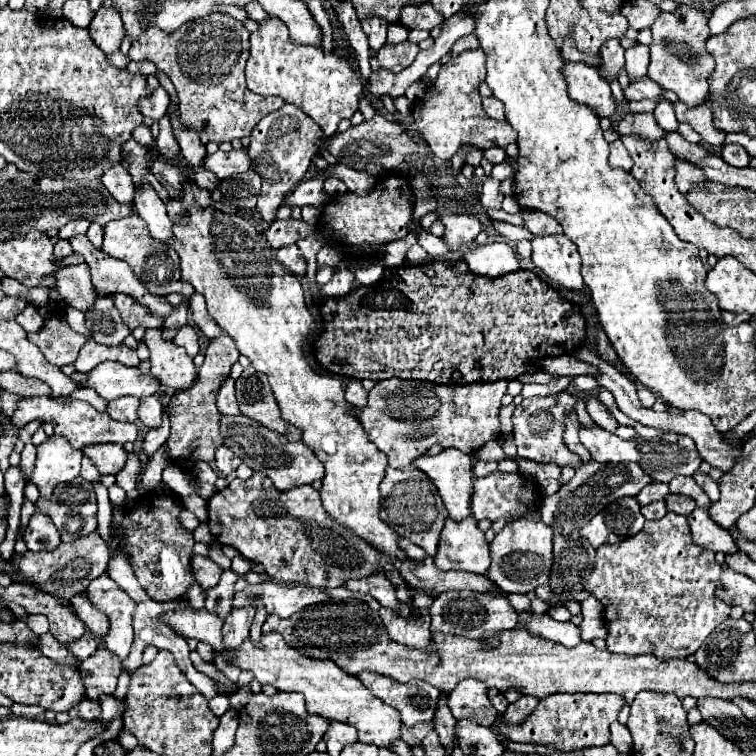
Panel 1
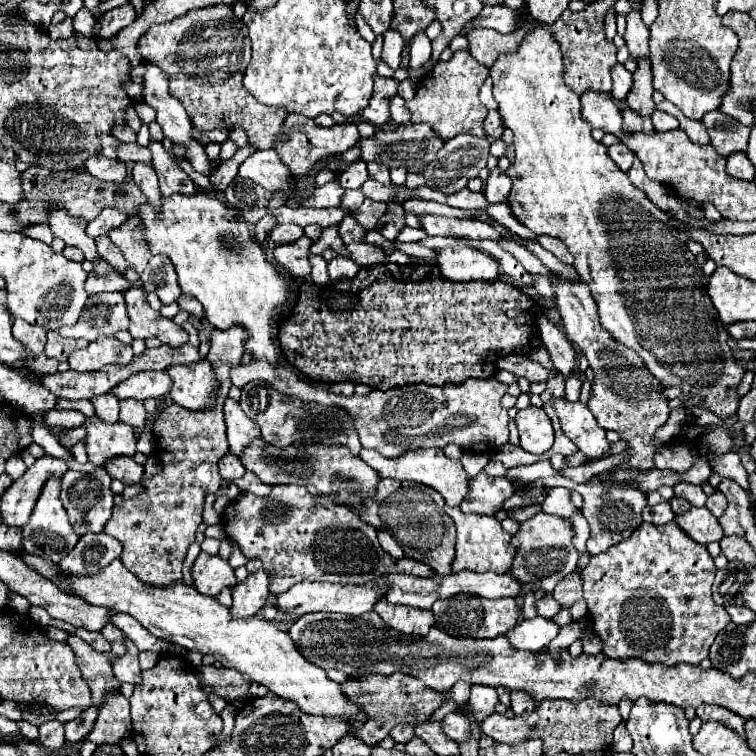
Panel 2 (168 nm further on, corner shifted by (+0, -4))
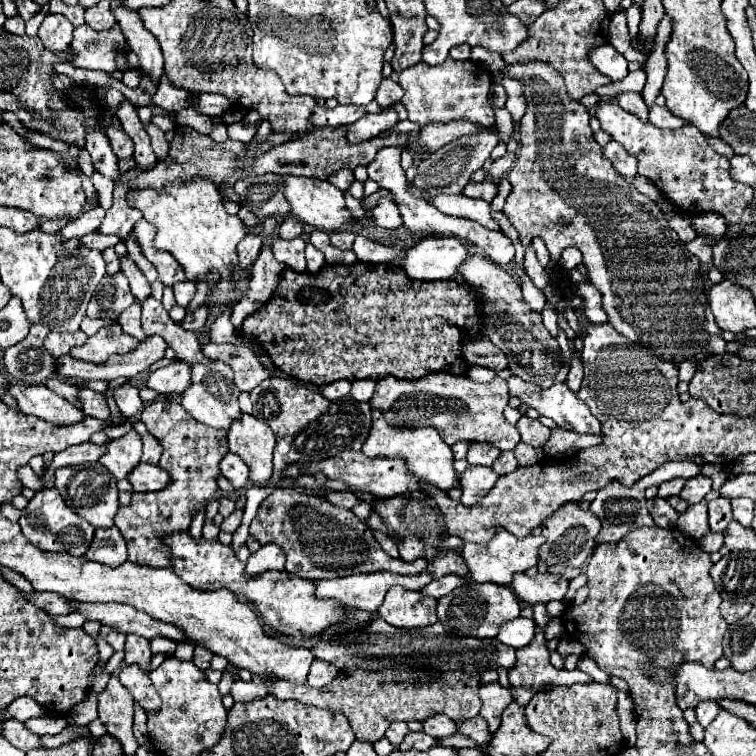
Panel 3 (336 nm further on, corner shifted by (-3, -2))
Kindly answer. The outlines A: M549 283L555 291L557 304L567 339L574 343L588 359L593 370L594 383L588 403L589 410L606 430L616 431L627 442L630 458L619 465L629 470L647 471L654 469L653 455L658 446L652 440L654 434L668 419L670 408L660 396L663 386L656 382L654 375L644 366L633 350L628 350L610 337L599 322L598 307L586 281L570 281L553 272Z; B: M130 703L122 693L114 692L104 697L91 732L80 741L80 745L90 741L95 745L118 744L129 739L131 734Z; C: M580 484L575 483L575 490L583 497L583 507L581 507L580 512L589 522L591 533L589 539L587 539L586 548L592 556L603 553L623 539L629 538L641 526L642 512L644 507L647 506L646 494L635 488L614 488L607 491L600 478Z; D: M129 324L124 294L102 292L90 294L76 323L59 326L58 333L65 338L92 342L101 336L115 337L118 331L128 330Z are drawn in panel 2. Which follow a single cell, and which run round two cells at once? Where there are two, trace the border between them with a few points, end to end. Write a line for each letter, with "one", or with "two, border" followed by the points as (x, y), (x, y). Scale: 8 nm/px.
A: one
B: one
C: one
D: one

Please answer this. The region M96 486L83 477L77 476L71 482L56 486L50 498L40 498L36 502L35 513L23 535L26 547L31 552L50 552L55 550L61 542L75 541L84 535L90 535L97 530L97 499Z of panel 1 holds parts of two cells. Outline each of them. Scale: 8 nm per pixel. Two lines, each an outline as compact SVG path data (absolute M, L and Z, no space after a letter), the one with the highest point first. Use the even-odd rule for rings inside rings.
M77 476L71 482L65 482L56 486L56 490L50 498L40 498L36 502L36 508L40 511L47 512L51 516L51 520L59 533L62 542L75 541L84 535L90 535L97 530L97 499L95 494L96 486L89 481L85 481L83 477Z
M35 509L23 535L26 547L31 552L50 552L62 542L61 534L47 512Z

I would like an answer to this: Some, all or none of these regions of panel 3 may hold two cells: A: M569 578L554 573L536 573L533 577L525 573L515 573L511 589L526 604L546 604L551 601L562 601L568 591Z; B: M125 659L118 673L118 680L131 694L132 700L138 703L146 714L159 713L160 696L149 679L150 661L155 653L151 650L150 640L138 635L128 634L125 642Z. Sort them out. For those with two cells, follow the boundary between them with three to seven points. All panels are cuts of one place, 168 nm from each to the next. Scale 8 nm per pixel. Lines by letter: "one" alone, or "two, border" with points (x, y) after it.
A: one
B: two, border (123, 665), (135, 664), (148, 674)

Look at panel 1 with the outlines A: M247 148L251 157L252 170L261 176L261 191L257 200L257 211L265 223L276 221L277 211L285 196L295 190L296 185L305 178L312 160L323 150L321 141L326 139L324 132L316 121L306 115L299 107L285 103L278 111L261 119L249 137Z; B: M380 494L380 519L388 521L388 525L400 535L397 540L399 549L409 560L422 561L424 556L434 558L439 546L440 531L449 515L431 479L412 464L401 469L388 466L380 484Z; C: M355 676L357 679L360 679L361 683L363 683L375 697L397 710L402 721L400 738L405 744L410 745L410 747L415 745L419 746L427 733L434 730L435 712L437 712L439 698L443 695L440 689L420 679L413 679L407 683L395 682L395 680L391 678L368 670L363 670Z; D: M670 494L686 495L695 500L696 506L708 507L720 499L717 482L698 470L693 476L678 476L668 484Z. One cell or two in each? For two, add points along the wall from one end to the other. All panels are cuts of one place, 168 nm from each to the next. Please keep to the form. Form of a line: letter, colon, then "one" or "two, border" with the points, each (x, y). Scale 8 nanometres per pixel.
A: one
B: two, border (400, 536), (418, 545), (426, 555)
C: two, border (402, 724), (410, 726), (418, 722), (426, 722), (432, 725)
D: two, border (691, 476), (702, 489), (711, 503)

